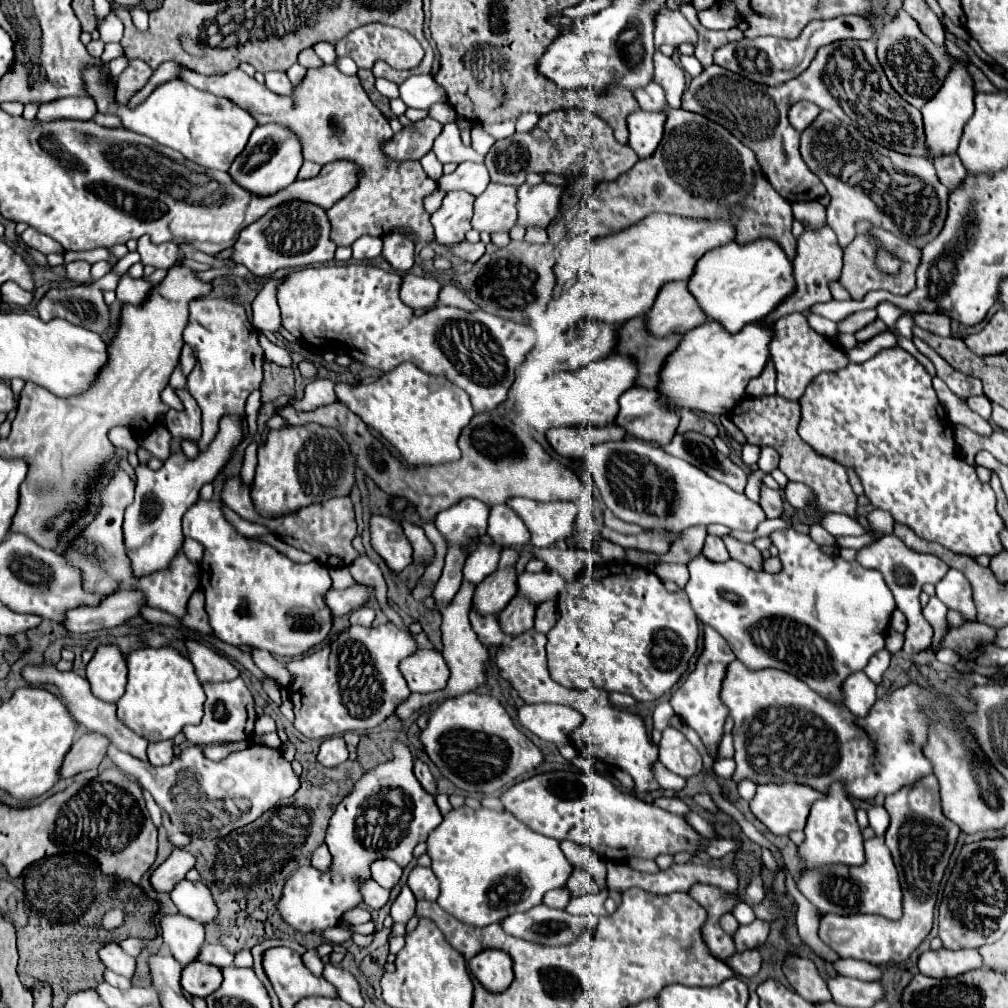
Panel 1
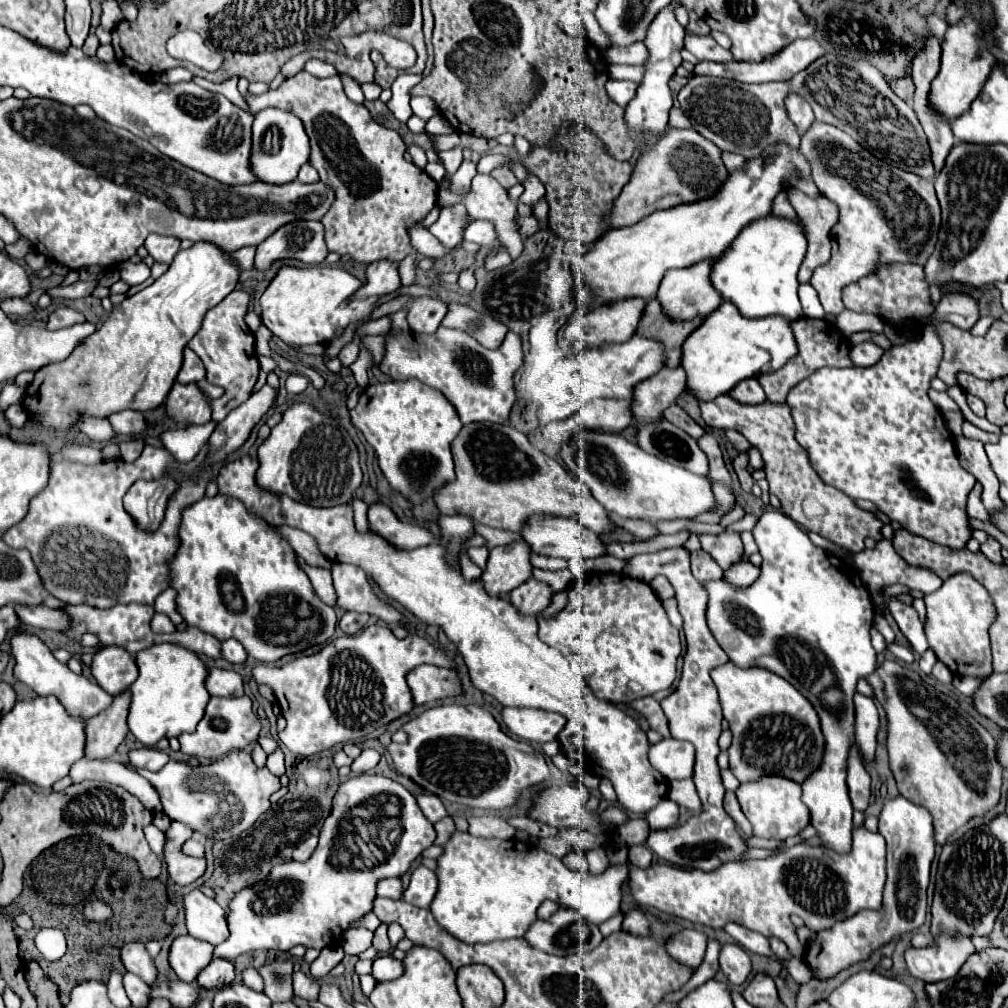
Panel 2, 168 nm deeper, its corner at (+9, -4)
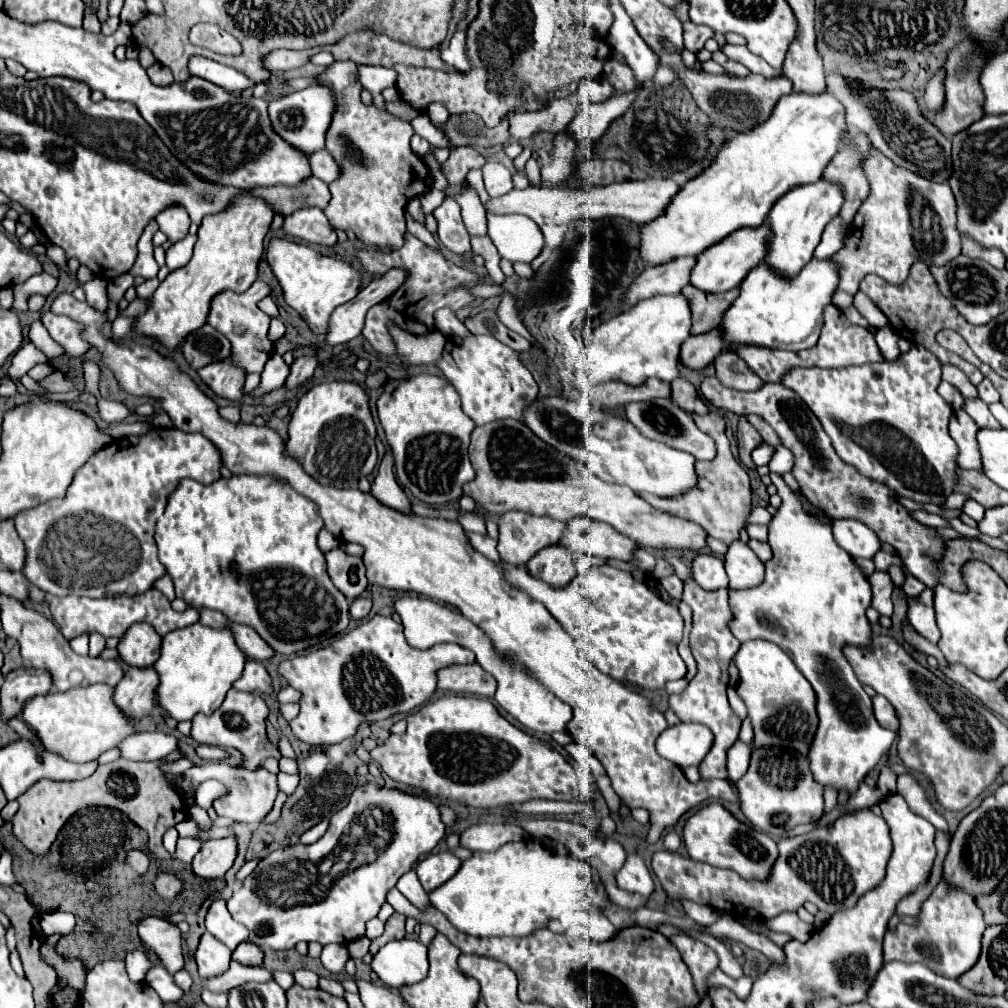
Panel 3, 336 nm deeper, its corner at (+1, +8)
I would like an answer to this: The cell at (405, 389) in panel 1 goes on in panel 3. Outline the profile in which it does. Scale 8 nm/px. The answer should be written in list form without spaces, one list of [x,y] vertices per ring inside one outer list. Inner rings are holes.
[[[417,374],[387,384],[383,396],[377,400],[377,410],[381,426],[387,434],[387,442],[395,454],[395,470],[401,486],[411,490],[411,494],[425,504],[443,504],[461,498],[463,484],[475,478],[475,470],[469,460],[469,436],[475,424],[461,410],[461,398],[457,390],[441,376]]]

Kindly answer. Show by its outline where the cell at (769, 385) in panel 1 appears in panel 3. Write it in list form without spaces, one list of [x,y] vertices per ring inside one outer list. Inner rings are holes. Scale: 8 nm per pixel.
[[[731,350],[721,352],[713,364],[717,380],[727,388],[751,392],[763,386],[763,380],[755,376],[755,372],[751,372],[751,368],[747,368],[747,364],[743,364],[743,360],[739,360],[739,356],[735,356]]]

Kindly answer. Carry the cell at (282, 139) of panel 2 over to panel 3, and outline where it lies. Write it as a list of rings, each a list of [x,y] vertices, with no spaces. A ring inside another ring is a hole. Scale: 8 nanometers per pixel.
[[[309,86],[305,90],[293,92],[289,96],[283,96],[279,100],[269,102],[269,116],[275,132],[283,136],[289,144],[295,144],[295,148],[303,148],[303,152],[317,152],[325,148],[325,134],[331,126],[331,118],[335,114],[335,92],[327,86]]]

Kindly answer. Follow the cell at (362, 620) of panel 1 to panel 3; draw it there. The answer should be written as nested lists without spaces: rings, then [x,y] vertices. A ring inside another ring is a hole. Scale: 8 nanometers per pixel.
[[[359,596],[359,598],[353,598],[353,600],[351,600],[351,618],[361,620],[361,618],[365,618],[369,612],[371,612],[371,598]]]

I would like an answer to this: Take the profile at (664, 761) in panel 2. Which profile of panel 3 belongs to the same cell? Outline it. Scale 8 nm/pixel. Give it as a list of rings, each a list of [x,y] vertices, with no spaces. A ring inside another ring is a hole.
[[[703,724],[669,726],[657,740],[657,752],[681,768],[699,764],[713,746],[713,732]]]

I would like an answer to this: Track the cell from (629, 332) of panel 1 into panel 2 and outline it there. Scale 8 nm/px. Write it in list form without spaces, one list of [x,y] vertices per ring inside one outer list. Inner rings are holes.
[[[651,300],[651,302],[647,302],[647,306],[643,310],[643,316],[641,316],[635,332],[639,336],[661,342],[665,348],[663,364],[667,368],[677,368],[681,364],[681,346],[685,342],[685,336],[689,336],[701,324],[701,320],[687,320],[687,324],[671,324],[665,318],[667,316],[663,316],[659,302]]]

